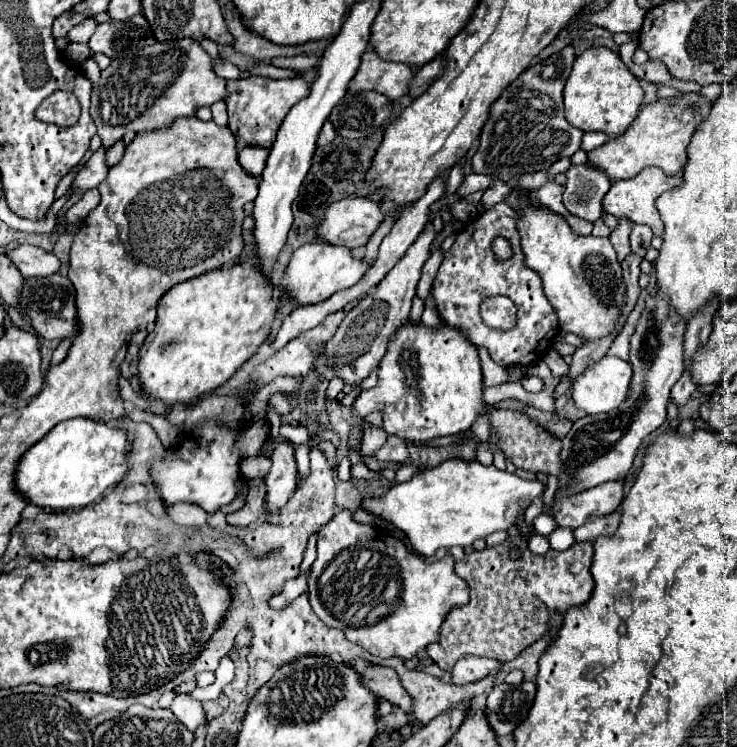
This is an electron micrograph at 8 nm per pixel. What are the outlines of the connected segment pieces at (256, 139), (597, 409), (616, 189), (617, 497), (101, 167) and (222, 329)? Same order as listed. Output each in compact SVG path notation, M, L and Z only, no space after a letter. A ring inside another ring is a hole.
M251 76L245 80L229 80L227 82L227 112L229 112L229 128L237 138L237 148L241 150L245 144L259 144L271 148L277 128L285 114L309 94L309 86L303 78L291 80L273 80L263 76Z
M603 356L573 382L573 402L585 414L601 414L619 408L631 392L631 364L615 356Z
M645 168L641 174L637 174L635 178L629 178L629 180L615 180L611 184L611 190L607 192L605 196L605 202L603 202L603 210L613 214L613 216L627 216L631 222L635 224L647 224L655 236L661 236L663 234L663 220L657 212L657 206L655 206L655 200L667 192L667 190L673 190L677 188L679 184L683 182L681 176L667 176L665 172L661 172L661 168Z
M609 482L579 492L577 496L555 500L555 522L561 528L575 530L589 518L607 516L615 512L621 506L623 498L623 482Z
M101 146L97 152L91 154L91 158L83 164L83 168L79 170L77 178L73 180L73 188L75 190L91 190L91 188L97 188L105 178L107 178L107 172L109 172L109 166L105 162L105 148Z
M239 262L227 266L227 268L215 268L215 272L205 272L205 276L197 276L193 280L187 280L187 282L181 282L177 286L173 286L157 304L157 320L155 320L155 328L153 332L147 336L143 348L141 348L141 354L139 354L139 382L141 386L145 388L145 392L151 396L151 398L157 398L161 402L165 402L167 406L173 406L177 402L181 404L195 404L195 400L205 394L205 392L213 392L217 390L219 386L223 386L253 354L255 350L269 338L271 334L271 326L273 326L273 320L277 316L277 300L273 298L273 284L265 278L265 274L259 270L259 266L241 266Z

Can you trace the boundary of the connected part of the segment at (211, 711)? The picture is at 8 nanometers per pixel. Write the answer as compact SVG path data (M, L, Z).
M221 694L217 700L205 702L205 704L203 704L203 708L205 708L207 720L213 720L213 718L217 718L219 714L223 714L227 706L229 706L229 700L227 700L227 696L225 696L225 694Z

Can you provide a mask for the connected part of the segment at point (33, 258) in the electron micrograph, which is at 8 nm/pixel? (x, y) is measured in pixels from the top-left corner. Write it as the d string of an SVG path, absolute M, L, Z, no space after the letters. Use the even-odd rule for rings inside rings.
M21 244L17 250L7 254L17 268L21 270L23 276L51 276L51 274L59 274L61 270L61 262L55 254L37 248L37 246L29 246L29 244Z

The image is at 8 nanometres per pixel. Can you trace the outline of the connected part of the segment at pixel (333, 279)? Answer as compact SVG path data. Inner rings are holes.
M317 240L293 252L281 286L291 294L291 298L295 298L297 304L315 304L331 298L339 290L347 290L355 286L369 268L371 268L371 262L363 258L355 258L349 248L333 246L329 242Z

